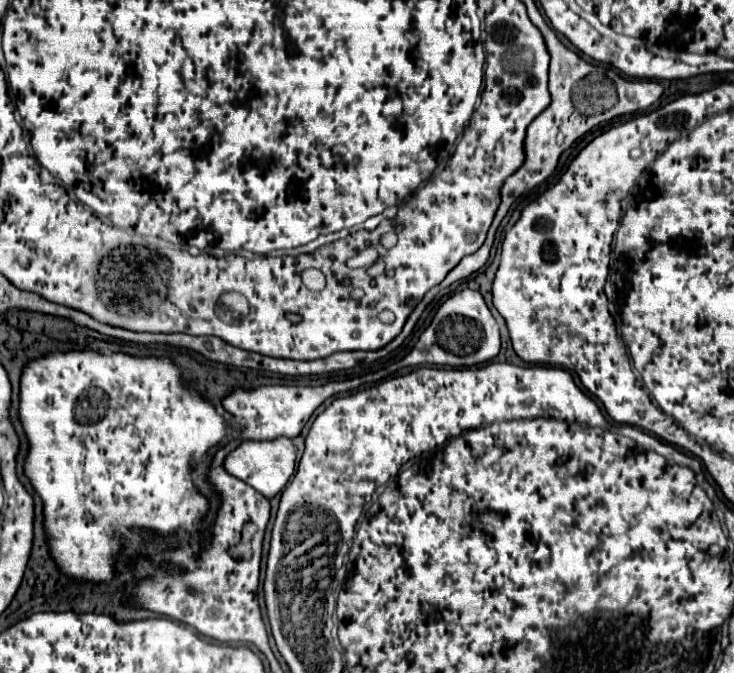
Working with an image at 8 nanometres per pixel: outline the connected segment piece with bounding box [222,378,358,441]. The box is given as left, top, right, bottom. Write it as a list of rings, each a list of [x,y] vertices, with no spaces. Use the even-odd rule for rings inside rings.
[[[346,379],[346,381],[330,381],[326,385],[318,386],[290,386],[272,385],[262,386],[254,391],[244,391],[238,389],[232,395],[228,395],[222,403],[224,409],[230,411],[234,417],[240,419],[242,423],[242,439],[250,441],[274,441],[278,437],[288,437],[294,439],[300,435],[302,427],[314,413],[318,405],[322,405],[328,397],[344,391],[358,389],[358,379]]]

